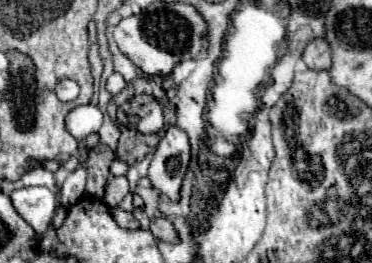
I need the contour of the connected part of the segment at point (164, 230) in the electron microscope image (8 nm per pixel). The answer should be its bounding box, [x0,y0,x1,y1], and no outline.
[149,217,177,241]

